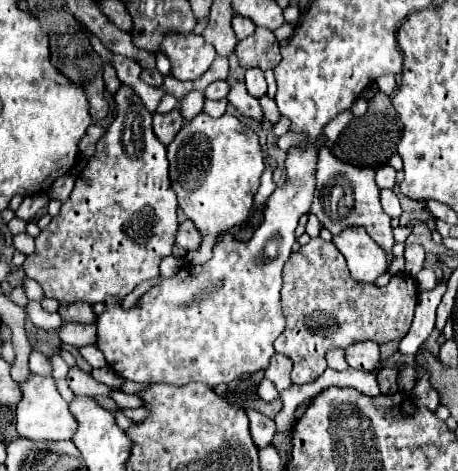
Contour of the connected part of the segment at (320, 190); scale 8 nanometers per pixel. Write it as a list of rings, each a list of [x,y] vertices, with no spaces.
[[[325,146],[319,150],[317,158],[317,172],[315,172],[315,196],[311,204],[311,212],[319,218],[319,222],[335,236],[343,228],[363,226],[367,234],[385,250],[391,252],[393,228],[391,218],[383,212],[379,204],[379,186],[375,184],[375,170],[373,168],[359,168],[349,162],[335,158]]]

